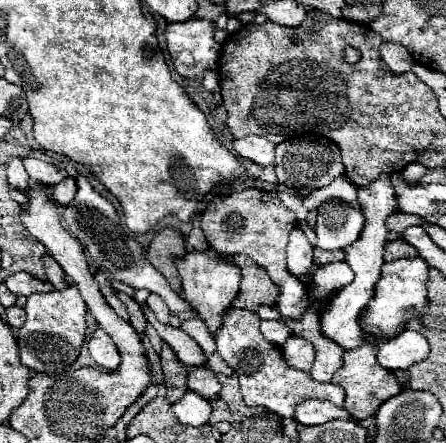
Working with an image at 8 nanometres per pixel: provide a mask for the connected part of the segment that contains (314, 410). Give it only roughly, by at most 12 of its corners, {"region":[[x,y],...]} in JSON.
{"region":[[302,401],[294,419],[322,425],[332,419],[354,421],[346,409],[328,401]]}

